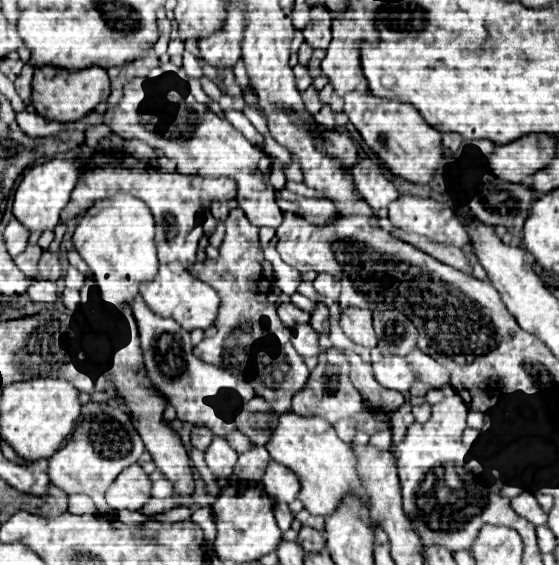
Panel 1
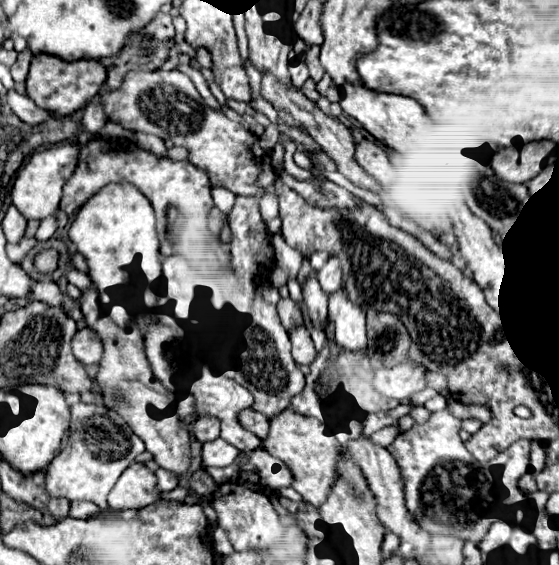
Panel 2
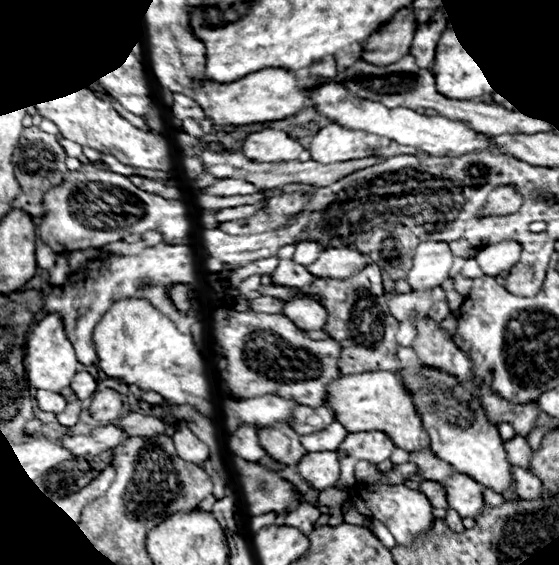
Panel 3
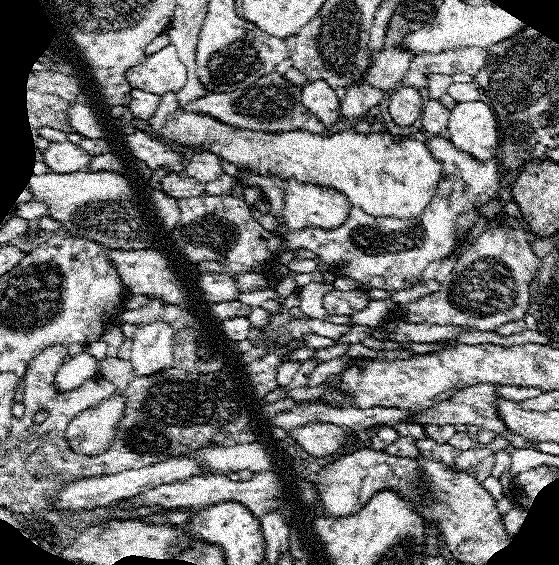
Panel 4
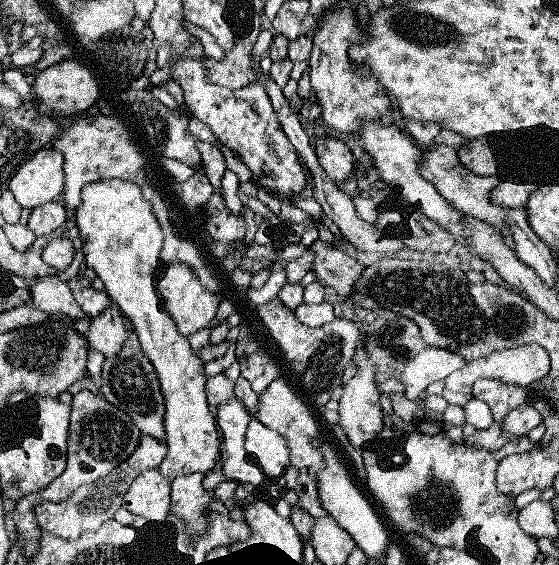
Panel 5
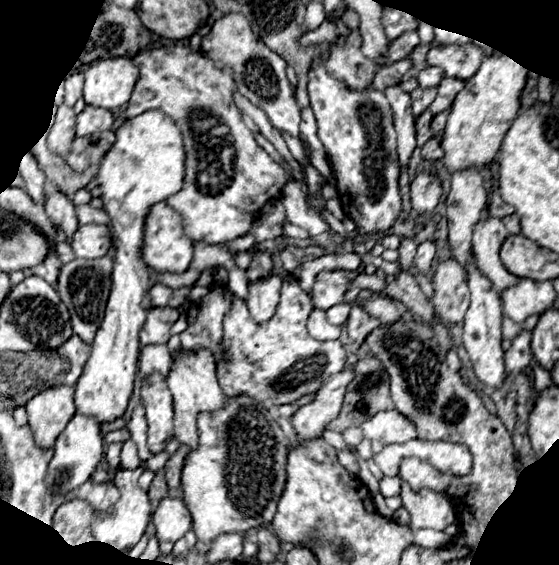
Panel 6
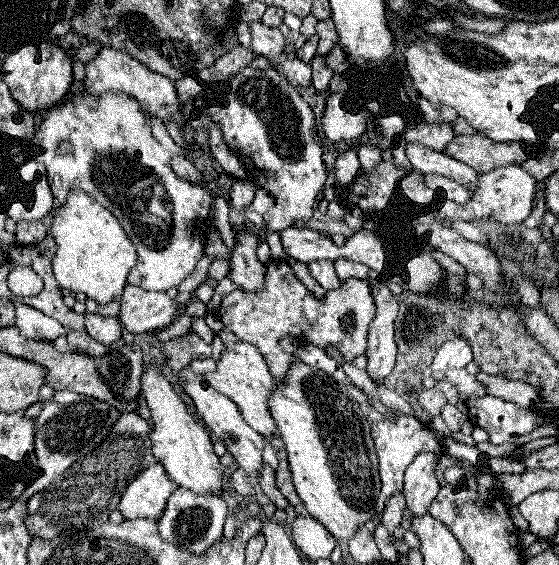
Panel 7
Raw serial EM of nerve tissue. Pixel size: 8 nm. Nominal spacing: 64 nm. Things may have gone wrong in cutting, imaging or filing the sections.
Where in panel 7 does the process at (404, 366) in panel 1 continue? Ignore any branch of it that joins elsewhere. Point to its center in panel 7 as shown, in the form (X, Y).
(456, 353)

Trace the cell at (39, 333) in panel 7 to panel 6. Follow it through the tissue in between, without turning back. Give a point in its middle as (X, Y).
(35, 182)

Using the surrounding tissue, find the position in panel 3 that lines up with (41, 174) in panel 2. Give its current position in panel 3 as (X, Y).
(46, 350)

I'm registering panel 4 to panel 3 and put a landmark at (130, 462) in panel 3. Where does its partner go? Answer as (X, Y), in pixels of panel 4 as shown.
(364, 53)

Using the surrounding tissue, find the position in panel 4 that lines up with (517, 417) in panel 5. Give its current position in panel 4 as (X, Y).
(47, 405)

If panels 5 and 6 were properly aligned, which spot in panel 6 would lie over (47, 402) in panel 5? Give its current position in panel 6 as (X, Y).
(3, 272)

